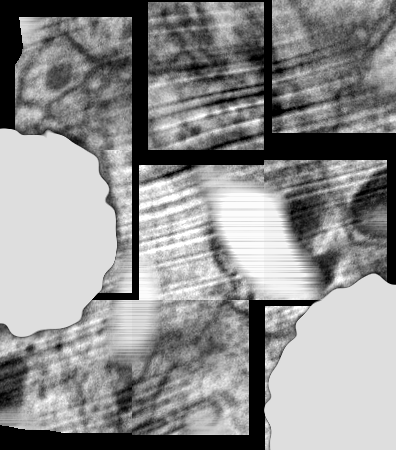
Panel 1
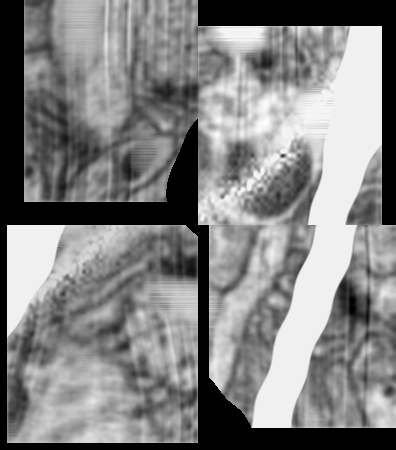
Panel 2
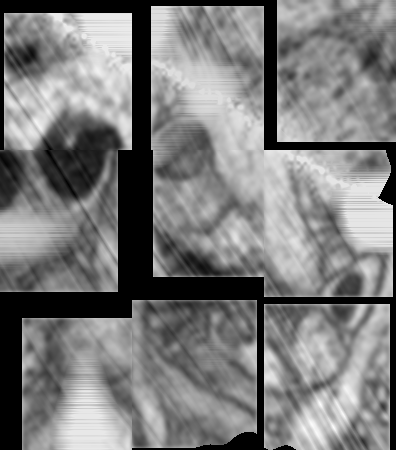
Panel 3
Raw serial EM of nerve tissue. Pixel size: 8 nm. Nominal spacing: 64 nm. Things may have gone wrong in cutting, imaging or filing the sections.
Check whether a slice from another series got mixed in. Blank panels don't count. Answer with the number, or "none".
none

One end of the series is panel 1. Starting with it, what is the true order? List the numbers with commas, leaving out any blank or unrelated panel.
1, 3, 2

